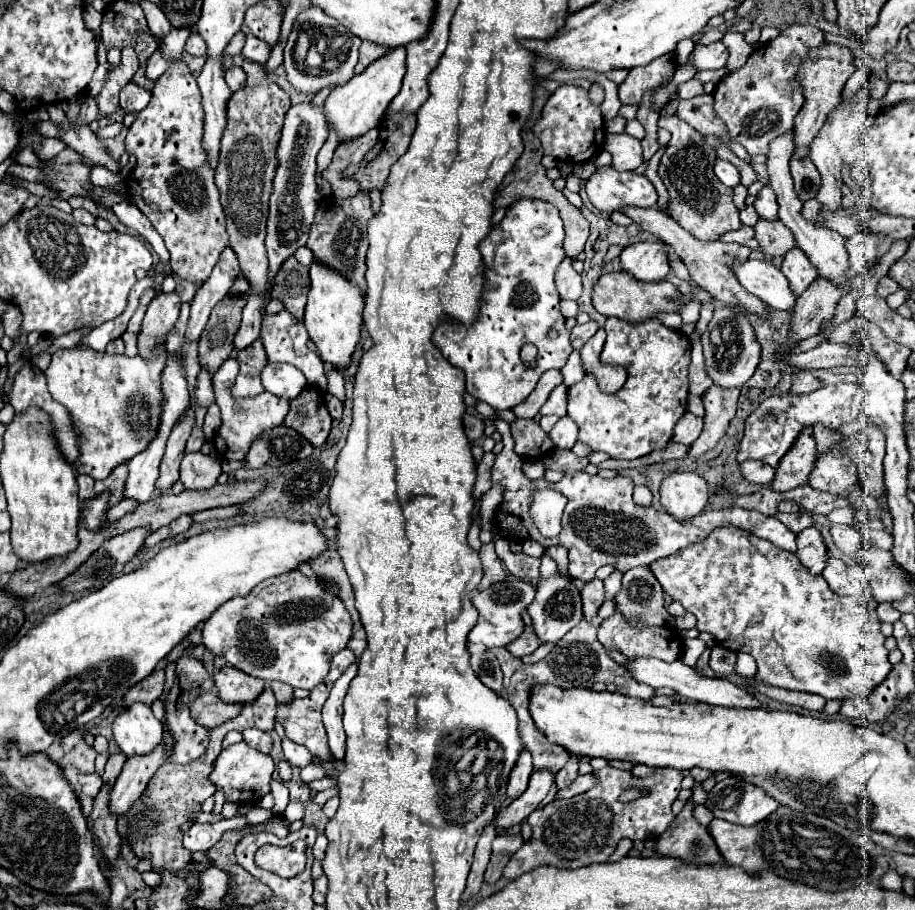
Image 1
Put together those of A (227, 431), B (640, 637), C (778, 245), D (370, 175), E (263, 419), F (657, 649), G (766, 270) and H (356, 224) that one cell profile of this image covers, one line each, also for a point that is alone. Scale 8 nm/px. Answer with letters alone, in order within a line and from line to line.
A E
B F
C
D
G
H

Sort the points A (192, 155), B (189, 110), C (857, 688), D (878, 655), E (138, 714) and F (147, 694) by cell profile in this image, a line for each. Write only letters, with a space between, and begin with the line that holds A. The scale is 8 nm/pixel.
A B
C D
E
F

